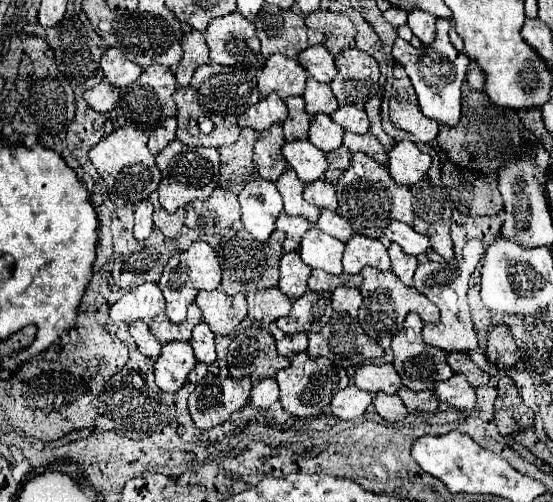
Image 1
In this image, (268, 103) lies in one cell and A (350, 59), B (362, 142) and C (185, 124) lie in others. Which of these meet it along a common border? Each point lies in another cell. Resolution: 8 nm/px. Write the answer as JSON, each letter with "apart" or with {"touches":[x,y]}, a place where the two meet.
{"A":"apart","B":"apart","C":{"touches":[244,109]}}

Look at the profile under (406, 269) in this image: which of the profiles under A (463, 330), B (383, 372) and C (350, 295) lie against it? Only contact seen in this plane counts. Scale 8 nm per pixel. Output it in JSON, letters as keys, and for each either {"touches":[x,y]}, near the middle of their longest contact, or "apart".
{"A":{"touches":[414,272]},"B":"apart","C":"apart"}

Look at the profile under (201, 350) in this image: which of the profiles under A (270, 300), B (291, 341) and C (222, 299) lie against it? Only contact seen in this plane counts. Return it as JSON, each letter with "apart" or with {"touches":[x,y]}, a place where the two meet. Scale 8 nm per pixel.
{"A":"apart","B":"apart","C":{"touches":[209,327]}}

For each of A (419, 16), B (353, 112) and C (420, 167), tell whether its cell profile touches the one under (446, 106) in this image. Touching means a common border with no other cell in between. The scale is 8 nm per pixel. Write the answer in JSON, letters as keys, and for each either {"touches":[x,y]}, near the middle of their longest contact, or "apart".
{"A":{"touches":[435,34]},"B":"apart","C":"apart"}

